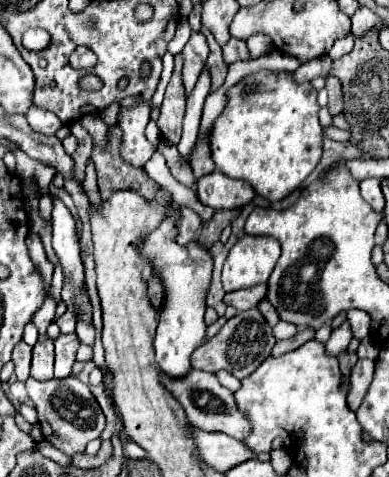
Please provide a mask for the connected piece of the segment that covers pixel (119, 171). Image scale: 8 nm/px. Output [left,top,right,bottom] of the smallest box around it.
[93,127,157,199]

